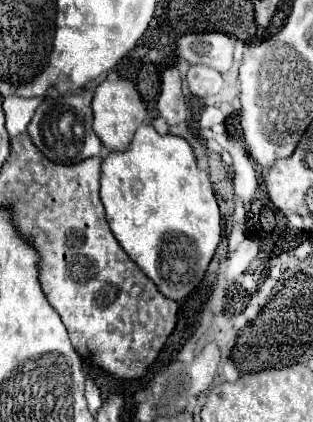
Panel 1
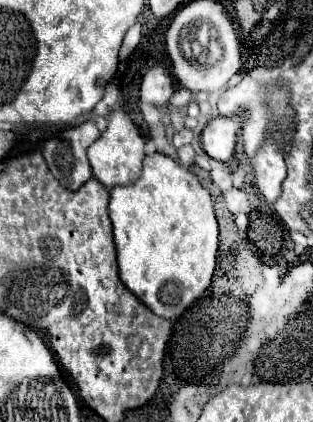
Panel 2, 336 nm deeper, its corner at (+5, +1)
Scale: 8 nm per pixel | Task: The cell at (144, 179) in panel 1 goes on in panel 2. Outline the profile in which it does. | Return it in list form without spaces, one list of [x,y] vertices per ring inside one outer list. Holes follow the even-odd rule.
[[[155,152],[143,162],[143,172],[131,186],[111,190],[109,216],[115,232],[117,264],[121,282],[157,316],[175,322],[211,284],[217,262],[219,227],[209,192],[199,184],[193,172],[179,166],[169,156]]]

